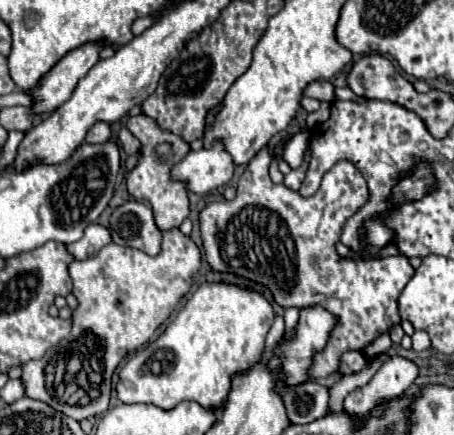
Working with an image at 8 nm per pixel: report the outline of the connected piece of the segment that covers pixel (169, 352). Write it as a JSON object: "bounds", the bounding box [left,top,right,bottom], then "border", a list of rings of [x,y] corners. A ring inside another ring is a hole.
{"bounds":[116,282,272,410],"border":[[[204,282],[164,334],[122,368],[116,386],[118,398],[124,404],[144,402],[164,410],[182,400],[194,400],[210,410],[220,408],[226,402],[230,378],[258,362],[272,322],[272,304],[258,290],[228,282]]]}

